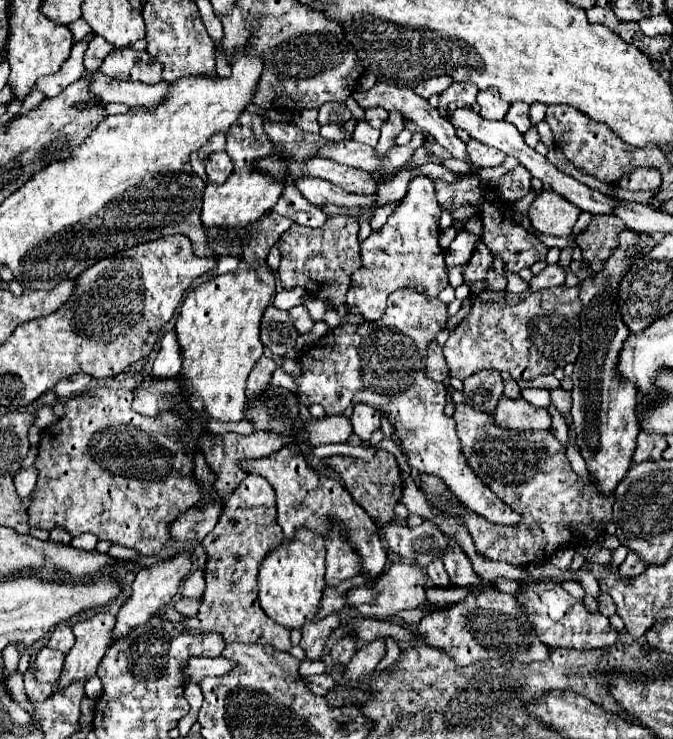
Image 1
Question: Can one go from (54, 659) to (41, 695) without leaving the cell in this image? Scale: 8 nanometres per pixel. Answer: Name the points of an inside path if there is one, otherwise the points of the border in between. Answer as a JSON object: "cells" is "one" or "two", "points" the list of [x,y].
{"cells":"two","points":[[31,668],[32,674],[35,676],[35,679],[40,684],[52,684]]}

